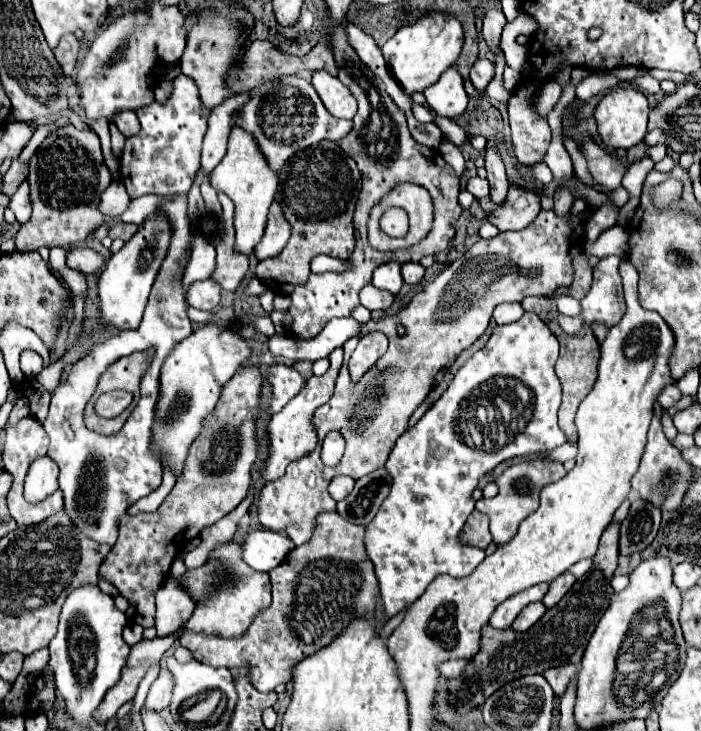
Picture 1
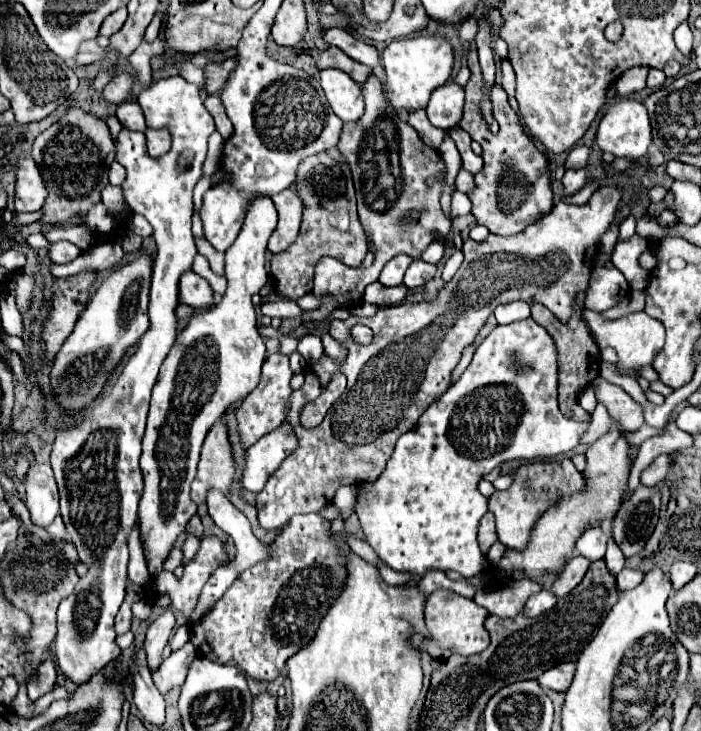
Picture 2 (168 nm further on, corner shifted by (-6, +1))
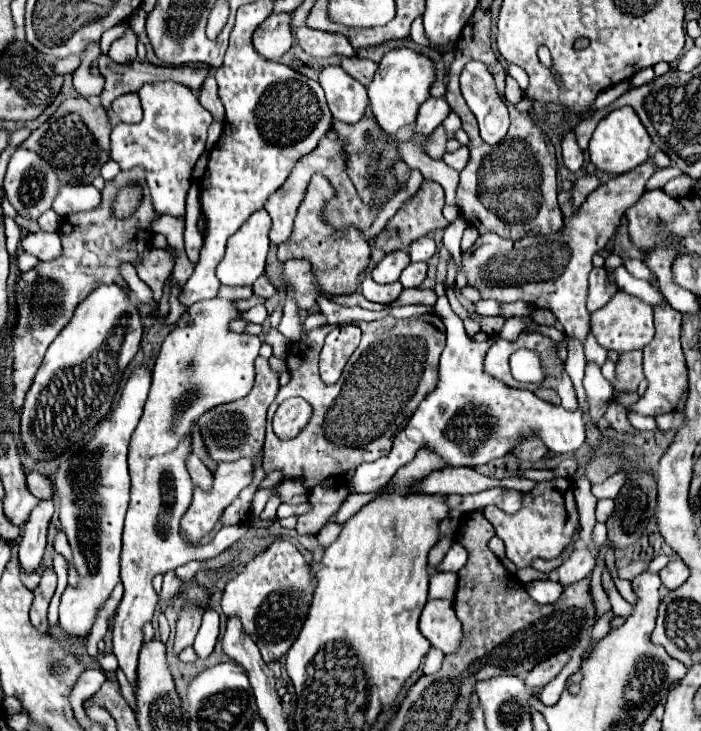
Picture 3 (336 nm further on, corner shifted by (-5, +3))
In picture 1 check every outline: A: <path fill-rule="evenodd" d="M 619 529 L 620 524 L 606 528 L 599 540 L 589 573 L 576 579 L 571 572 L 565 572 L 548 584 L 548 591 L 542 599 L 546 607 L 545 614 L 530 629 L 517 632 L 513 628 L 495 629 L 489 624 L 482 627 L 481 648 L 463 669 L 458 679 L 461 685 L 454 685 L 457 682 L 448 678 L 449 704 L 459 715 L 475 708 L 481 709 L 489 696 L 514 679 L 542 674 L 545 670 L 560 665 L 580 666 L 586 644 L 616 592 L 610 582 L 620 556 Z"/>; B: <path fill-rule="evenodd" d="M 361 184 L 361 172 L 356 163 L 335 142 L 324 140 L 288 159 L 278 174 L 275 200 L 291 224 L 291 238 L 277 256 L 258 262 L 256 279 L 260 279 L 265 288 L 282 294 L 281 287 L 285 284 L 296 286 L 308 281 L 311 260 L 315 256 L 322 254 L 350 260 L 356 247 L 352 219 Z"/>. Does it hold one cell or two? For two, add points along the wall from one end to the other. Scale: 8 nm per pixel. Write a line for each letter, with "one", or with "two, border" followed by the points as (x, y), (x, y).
A: two, border (576, 579), (570, 586), (570, 589), (553, 606), (546, 608)
B: one

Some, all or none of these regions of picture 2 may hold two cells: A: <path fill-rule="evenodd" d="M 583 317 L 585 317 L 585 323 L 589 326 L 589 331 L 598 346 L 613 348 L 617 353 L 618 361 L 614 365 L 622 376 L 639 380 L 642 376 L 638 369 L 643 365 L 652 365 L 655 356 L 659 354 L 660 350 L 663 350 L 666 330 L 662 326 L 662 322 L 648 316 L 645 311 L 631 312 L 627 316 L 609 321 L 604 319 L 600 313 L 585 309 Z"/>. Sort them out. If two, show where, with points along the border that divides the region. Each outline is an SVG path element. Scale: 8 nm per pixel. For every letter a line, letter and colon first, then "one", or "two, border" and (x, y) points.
A: one

